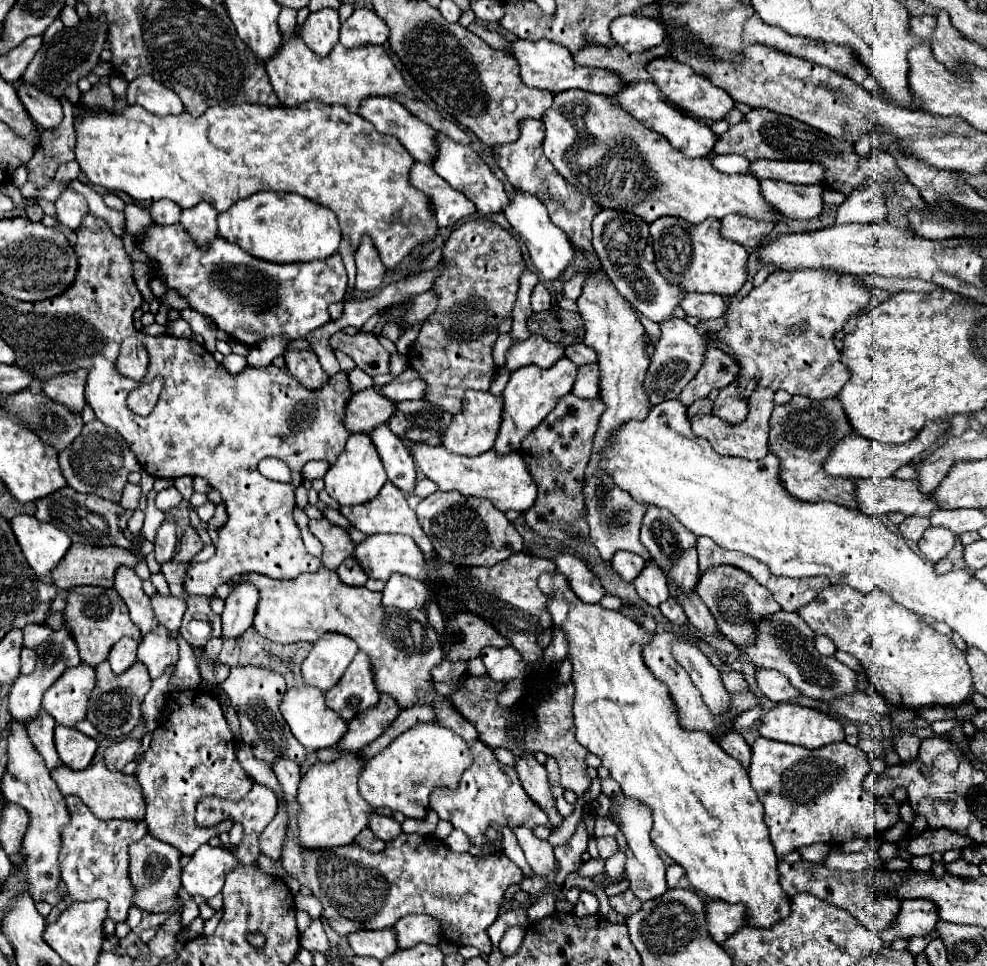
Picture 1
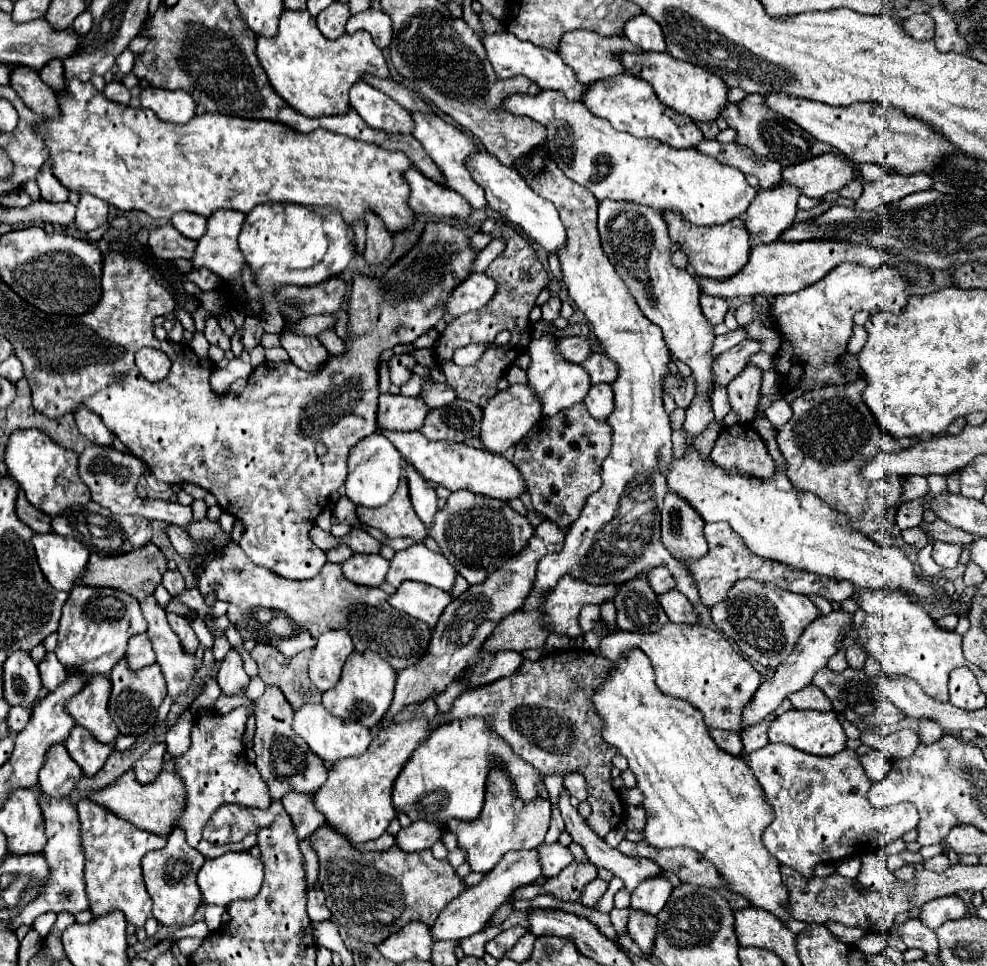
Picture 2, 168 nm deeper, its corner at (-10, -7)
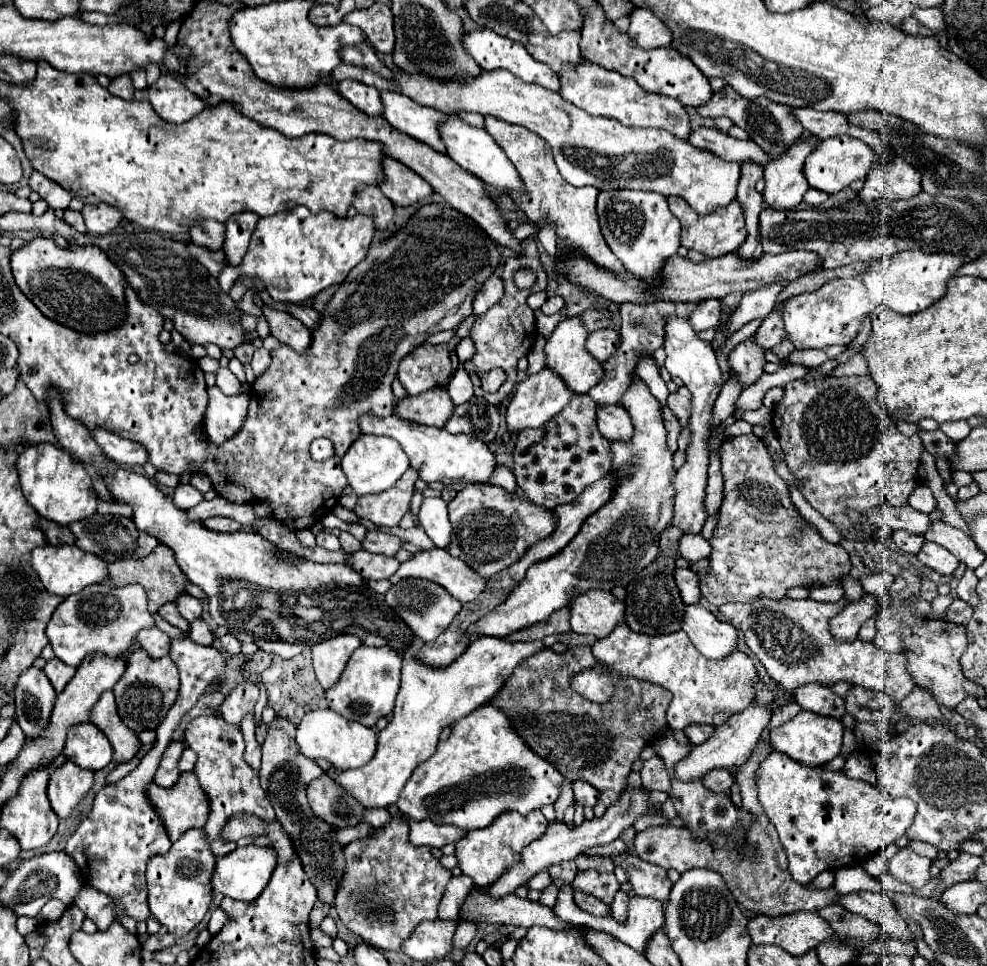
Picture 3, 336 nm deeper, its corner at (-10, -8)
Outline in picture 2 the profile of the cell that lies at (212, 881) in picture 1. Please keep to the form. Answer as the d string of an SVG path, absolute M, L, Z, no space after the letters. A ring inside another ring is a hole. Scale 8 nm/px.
M226 852L218 858L204 862L204 866L198 872L198 886L208 904L228 906L234 900L256 896L262 886L262 876L264 876L264 866L260 858L254 858L248 852Z

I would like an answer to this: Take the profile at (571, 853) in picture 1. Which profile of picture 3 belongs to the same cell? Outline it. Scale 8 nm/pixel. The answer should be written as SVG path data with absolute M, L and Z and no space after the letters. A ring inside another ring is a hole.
M590 645L570 647L566 653L554 653L552 649L542 649L538 655L528 657L516 667L512 677L506 681L502 691L492 699L492 703L496 707L502 707L502 711L506 711L506 715L514 723L514 729L526 739L526 743L538 755L546 757L546 761L550 761L566 777L566 781L570 783L586 781L600 791L594 813L596 817L602 817L602 813L606 811L606 805L610 805L610 801L616 801L618 793L622 793L622 789L628 785L632 763L640 759L642 749L668 727L666 707L672 701L672 693L654 683L646 683L646 681L640 683L638 679L632 679L632 677L612 675L616 681L616 695L612 701L598 705L598 703L586 701L582 695L570 689L570 677L588 667L598 667L598 661L594 659Z

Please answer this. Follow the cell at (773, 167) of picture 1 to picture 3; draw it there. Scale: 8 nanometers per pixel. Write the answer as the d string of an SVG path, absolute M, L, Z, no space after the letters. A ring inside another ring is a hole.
M830 137L818 143L814 153L806 159L804 173L806 173L810 187L826 191L826 193L838 193L844 187L848 187L852 181L864 179L874 167L874 161L876 161L876 155L866 143L854 137Z

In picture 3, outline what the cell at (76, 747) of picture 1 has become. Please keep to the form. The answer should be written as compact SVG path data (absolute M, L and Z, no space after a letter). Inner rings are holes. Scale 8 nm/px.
M76 723L68 729L66 755L84 769L102 769L112 761L112 745L94 723Z

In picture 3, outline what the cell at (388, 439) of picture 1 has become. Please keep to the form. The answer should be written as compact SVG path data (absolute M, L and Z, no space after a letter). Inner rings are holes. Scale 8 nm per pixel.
M440 497L424 499L420 513L418 513L418 521L436 547L448 549L448 545L452 541L452 525L448 521L446 501L442 501Z

